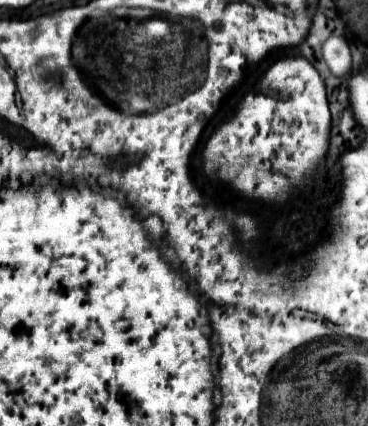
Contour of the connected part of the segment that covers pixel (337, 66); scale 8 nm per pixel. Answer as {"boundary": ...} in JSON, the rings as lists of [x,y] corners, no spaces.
{"boundary":[[[331,37],[323,45],[323,57],[333,75],[341,77],[351,71],[351,51],[348,42],[342,37]]]}

